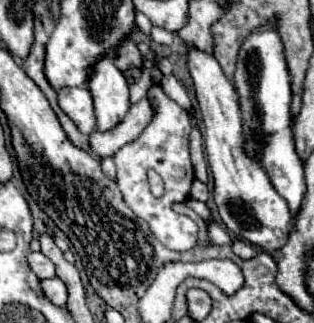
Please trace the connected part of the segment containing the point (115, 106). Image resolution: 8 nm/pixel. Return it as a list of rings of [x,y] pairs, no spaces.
[[[101,58],[89,80],[89,90],[95,102],[97,130],[107,132],[115,128],[131,108],[129,84],[125,76],[115,68],[111,58]]]

